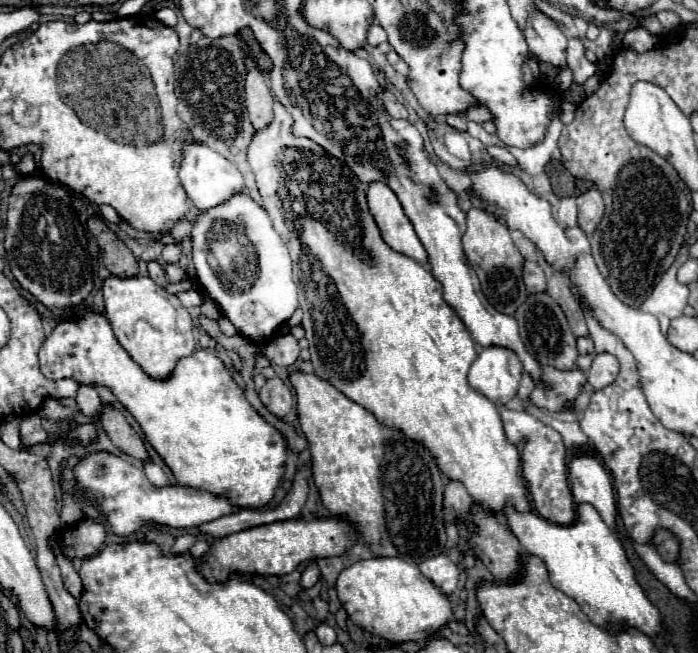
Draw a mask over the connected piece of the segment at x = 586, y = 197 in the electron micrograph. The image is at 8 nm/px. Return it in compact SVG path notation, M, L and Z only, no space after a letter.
M598 189L582 193L578 199L578 225L586 235L592 235L604 215L604 201Z

